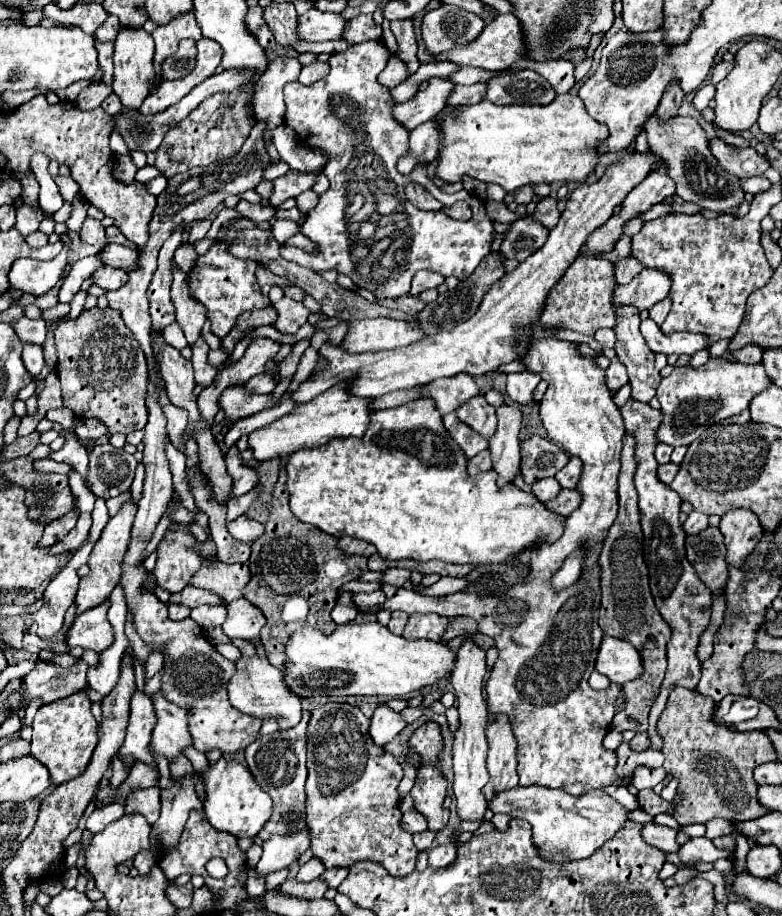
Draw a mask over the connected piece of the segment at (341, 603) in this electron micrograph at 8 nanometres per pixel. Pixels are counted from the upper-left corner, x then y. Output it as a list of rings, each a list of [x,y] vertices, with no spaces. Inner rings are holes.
[[[351,593],[339,595],[337,605],[335,605],[335,609],[331,611],[333,621],[335,621],[337,625],[345,625],[345,623],[351,623],[351,621],[355,619],[355,615],[357,615],[357,609],[355,609],[355,605],[353,605],[353,601],[351,601]]]

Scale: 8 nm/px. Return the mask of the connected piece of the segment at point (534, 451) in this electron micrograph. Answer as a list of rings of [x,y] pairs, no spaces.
[[[533,435],[521,443],[521,473],[527,485],[553,477],[569,461],[563,449],[547,449],[547,439]]]

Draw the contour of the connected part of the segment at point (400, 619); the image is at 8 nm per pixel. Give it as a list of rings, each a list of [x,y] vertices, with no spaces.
[[[393,611],[391,613],[391,621],[389,621],[389,629],[395,633],[395,635],[401,635],[403,629],[407,625],[407,615],[403,611]]]

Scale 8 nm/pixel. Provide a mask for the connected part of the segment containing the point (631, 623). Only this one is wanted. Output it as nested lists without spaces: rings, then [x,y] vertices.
[[[625,435],[623,439],[623,453],[621,453],[621,473],[619,473],[619,515],[615,523],[609,529],[609,535],[603,543],[603,551],[599,555],[599,567],[601,567],[601,609],[599,609],[599,625],[605,635],[625,639],[629,641],[643,657],[643,673],[633,683],[625,683],[623,697],[625,705],[615,713],[612,728],[622,732],[625,730],[635,733],[647,733],[649,723],[647,715],[649,709],[659,693],[659,685],[665,675],[667,657],[665,657],[665,645],[671,639],[671,627],[663,621],[663,617],[657,613],[657,607],[653,603],[651,591],[649,591],[649,577],[647,567],[643,561],[643,533],[639,525],[639,507],[637,507],[637,491],[633,485],[635,475],[635,457],[633,457],[633,437]]]

